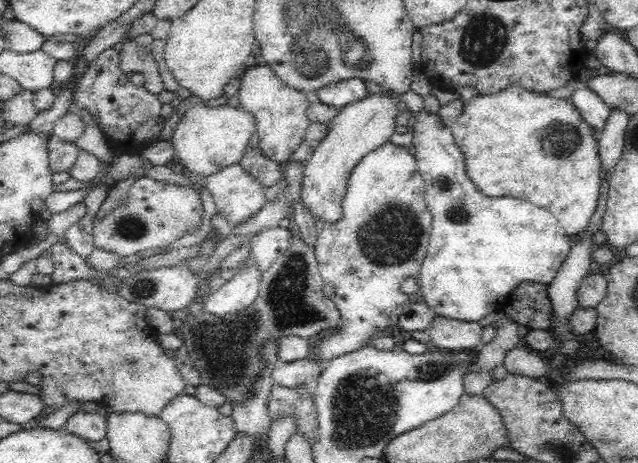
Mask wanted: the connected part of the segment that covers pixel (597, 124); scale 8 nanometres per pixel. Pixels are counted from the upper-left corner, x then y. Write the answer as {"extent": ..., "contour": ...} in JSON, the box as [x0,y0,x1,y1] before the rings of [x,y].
{"extent":[571,85,611,132],"contour":[[[581,85],[571,97],[573,105],[577,107],[580,116],[594,131],[599,132],[606,125],[608,117],[611,115],[610,108],[592,89],[586,85]]]}

